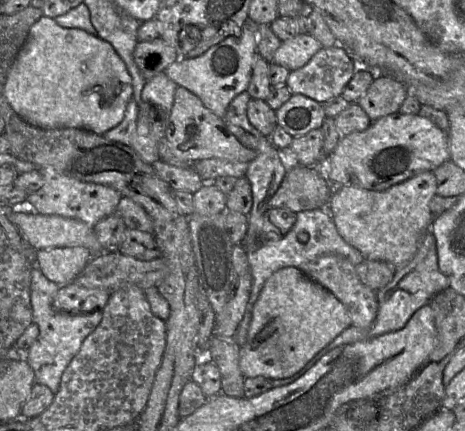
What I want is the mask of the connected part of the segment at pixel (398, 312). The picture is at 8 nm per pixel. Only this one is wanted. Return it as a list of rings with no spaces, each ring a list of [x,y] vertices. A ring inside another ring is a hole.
[[[429,230],[419,244],[419,248],[412,259],[404,266],[398,267],[395,270],[395,274],[391,281],[385,285],[383,288],[376,291],[377,293],[377,301],[378,301],[378,311],[375,320],[368,328],[359,328],[353,325],[350,325],[346,329],[344,329],[338,336],[334,338],[334,340],[329,343],[326,347],[324,347],[321,351],[319,351],[299,372],[296,374],[282,378],[282,379],[273,379],[271,381],[272,388],[280,387],[284,385],[288,385],[303,375],[308,369],[310,369],[324,354],[326,354],[331,349],[342,346],[345,344],[365,340],[368,338],[372,338],[375,336],[382,335],[384,333],[388,333],[391,331],[397,331],[402,329],[411,316],[422,306],[428,304],[433,296],[429,295],[425,292],[417,292],[417,293],[410,293],[408,291],[403,290],[400,287],[400,281],[411,271],[413,271],[427,256],[429,250],[432,246],[435,245],[435,239]]]

